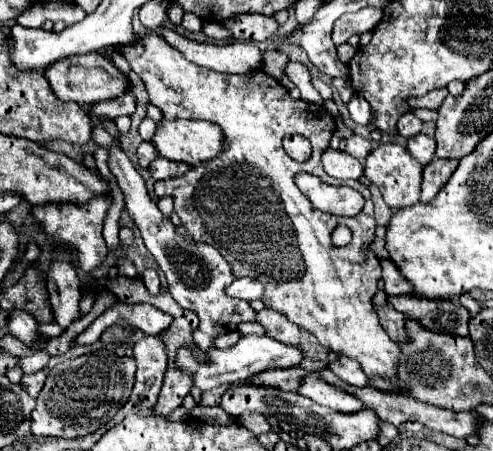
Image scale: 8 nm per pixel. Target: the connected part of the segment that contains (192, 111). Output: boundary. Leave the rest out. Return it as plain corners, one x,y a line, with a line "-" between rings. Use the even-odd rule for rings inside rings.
150,34
138,40
136,44
132,44
132,48
122,48
120,52
128,58
132,70
144,80
146,90
150,94
150,102
162,110
166,120
216,122
226,136
226,148
222,150
222,156
216,156
206,164
198,164
190,168
186,176
156,182
154,184
156,198
172,196
174,212
178,214
182,228
188,232
188,236
196,244
206,242
218,248
218,252
224,252
222,256
232,266
234,278
248,276
260,280
264,284
262,302
266,304
266,308
282,312
292,324
314,334
318,342
330,352
356,360
366,372
368,380
384,378
392,386
396,386
400,382
398,368
400,368
402,350
386,336
372,308
372,296
378,290
376,284
380,280
382,268
378,258
368,250
376,230
370,190
358,180
340,182
336,178
328,178
328,174
322,172
320,156
330,146
330,136
336,128
328,110
324,106
308,104
304,100
292,100
288,90
280,82
264,74
262,70
250,72
246,76
234,76
234,74
220,74
220,72
210,72
206,68
198,68
196,64
186,62
178,50
174,50
162,36
156,34
-
286,134
306,136
312,144
312,156
304,162
292,160
282,148
282,138
-
296,172
310,172
328,184
350,186
358,190
366,200
362,212
354,218
338,218
316,210
310,204
310,200
302,192
298,192
298,186
292,180
-
338,224
346,224
352,230
352,242
342,248
336,248
330,240
330,232

